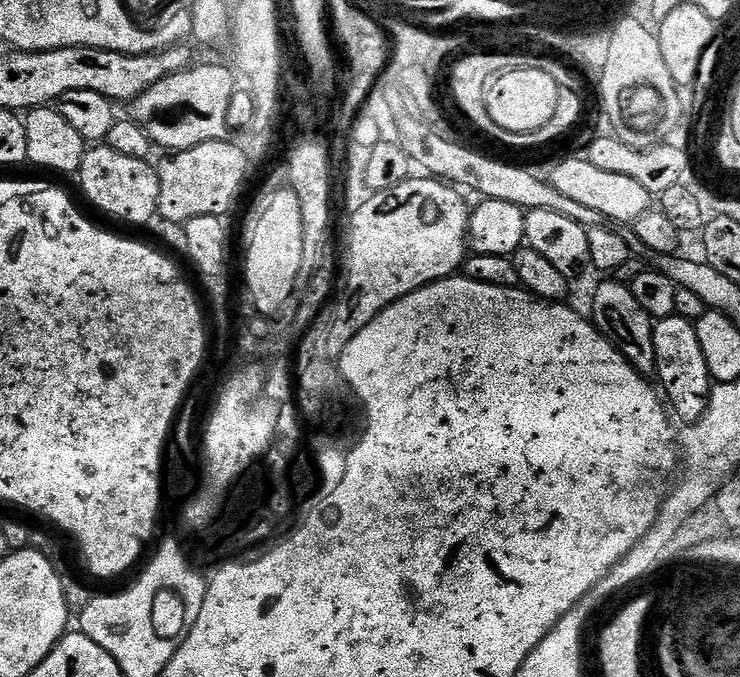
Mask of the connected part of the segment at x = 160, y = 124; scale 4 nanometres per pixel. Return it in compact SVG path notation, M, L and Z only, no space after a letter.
M198 64L154 82L154 86L150 86L150 90L142 93L137 100L131 101L130 118L143 126L157 149L168 148L164 150L169 153L185 152L194 146L202 146L202 142L229 139L228 111L232 108L232 91L236 88L237 77L231 67L228 69L223 68L220 64Z

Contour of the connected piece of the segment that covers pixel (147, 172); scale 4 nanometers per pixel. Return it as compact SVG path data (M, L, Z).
M92 146L85 151L80 163L80 188L85 198L106 215L125 220L128 224L148 224L157 219L160 210L158 171L150 165L148 160L129 158L127 154L118 154L118 150L107 146Z

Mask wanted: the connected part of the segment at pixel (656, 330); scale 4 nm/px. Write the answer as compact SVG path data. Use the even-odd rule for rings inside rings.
M668 316L665 320L657 320L653 323L652 333L656 355L654 372L655 375L660 375L658 384L671 411L675 415L677 412L684 422L699 420L708 409L708 399L712 393L714 381L706 366L706 357L702 355L702 346L698 342L695 323L681 316Z

